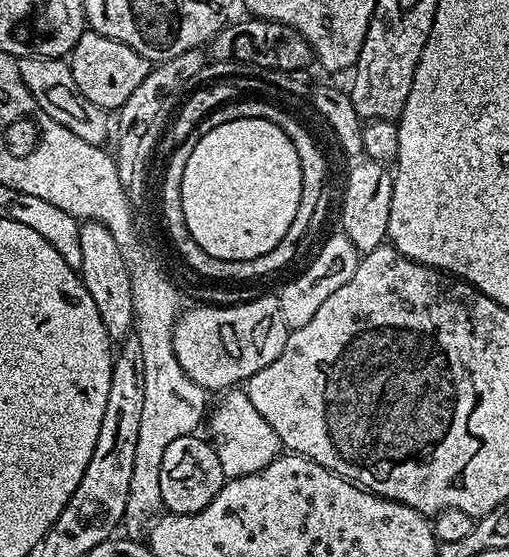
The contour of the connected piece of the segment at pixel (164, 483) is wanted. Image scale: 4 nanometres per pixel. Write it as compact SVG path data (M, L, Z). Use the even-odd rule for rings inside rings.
M197 434L180 436L171 442L171 446L167 446L167 450L163 450L163 462L159 466L159 494L162 505L178 516L203 510L203 506L207 506L211 498L219 494L227 479L212 443L199 437Z

